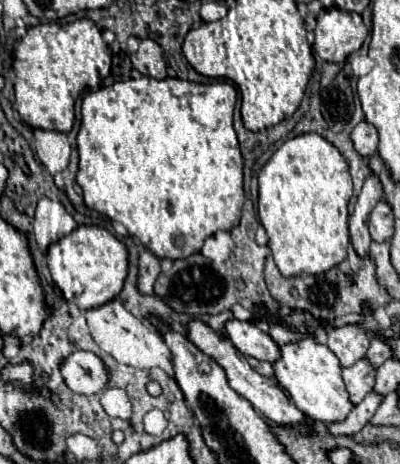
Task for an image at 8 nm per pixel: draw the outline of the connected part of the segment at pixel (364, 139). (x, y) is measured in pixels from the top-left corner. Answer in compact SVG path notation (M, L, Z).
M360 122L352 134L350 134L352 142L354 142L354 148L356 152L362 156L362 158L370 158L374 152L376 152L376 146L378 146L378 134L376 134L376 128L368 122Z

